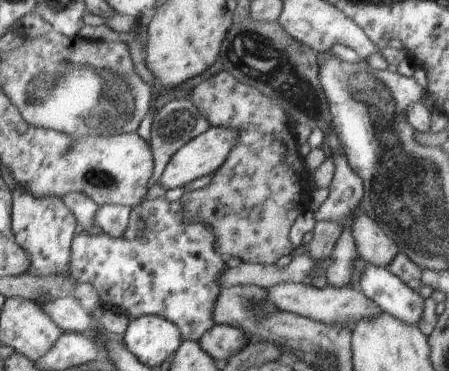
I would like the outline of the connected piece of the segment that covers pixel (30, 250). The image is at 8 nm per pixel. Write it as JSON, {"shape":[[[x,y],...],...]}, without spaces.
{"shape":[[[15,185],[14,204],[11,213],[11,233],[18,245],[30,256],[30,268],[26,273],[42,277],[57,273],[68,274],[70,244],[75,232],[76,220],[59,197],[37,197],[21,185]]]}

